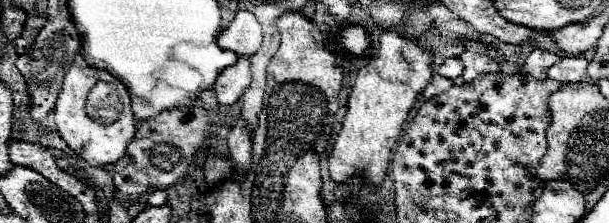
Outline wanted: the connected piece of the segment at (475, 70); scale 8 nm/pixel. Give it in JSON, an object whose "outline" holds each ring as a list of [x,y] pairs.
{"outline":[[[462,53],[458,59],[464,63],[462,79],[466,83],[472,83],[478,75],[500,71],[498,63],[494,59],[490,59],[488,55],[482,55],[482,53]]]}

